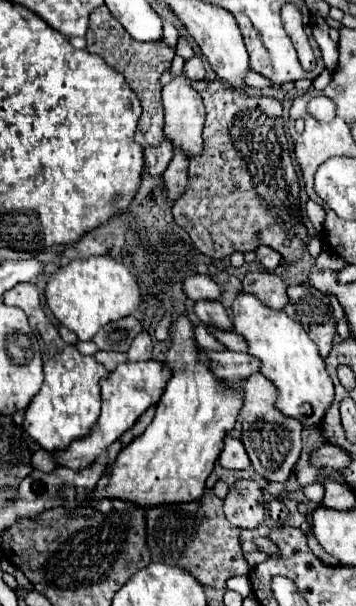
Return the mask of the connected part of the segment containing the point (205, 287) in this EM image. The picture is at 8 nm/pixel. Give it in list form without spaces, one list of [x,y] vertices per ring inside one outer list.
[[[194,274],[186,278],[182,290],[192,300],[218,300],[220,298],[218,284],[212,278],[202,276],[202,274]]]

